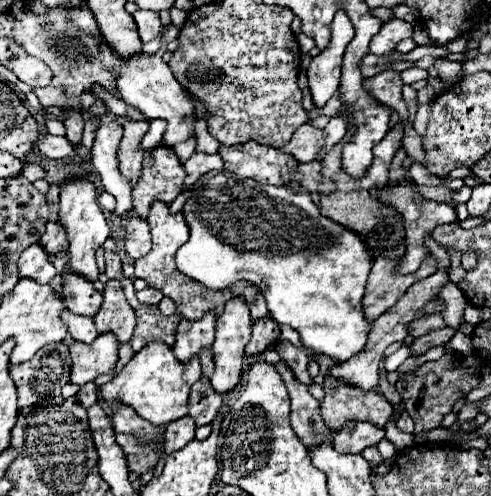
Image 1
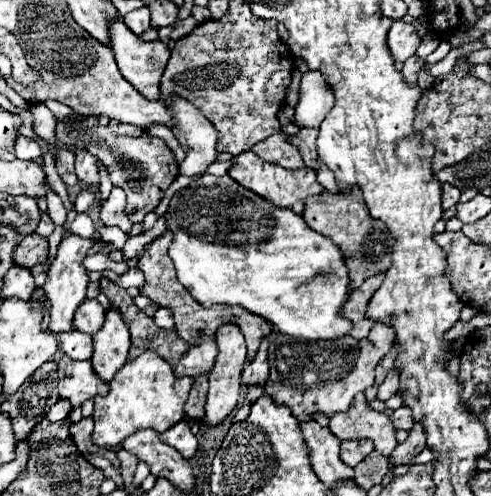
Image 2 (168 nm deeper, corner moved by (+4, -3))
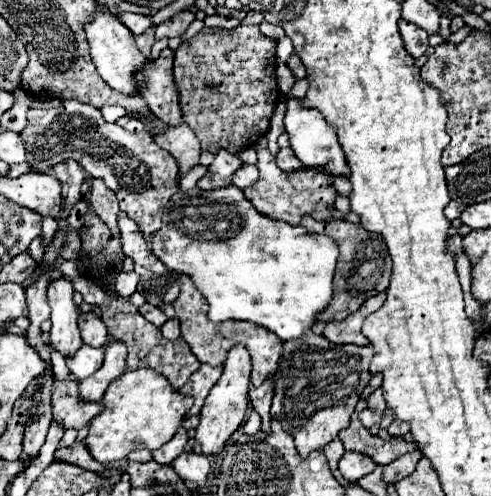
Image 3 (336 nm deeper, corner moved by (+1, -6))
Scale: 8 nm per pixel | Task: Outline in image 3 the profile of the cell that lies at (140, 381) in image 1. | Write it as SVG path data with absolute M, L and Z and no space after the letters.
M150 368L126 370L108 386L102 402L104 410L92 418L90 432L84 440L94 460L102 464L122 460L138 448L162 448L176 434L182 418L192 406L192 398L188 394L174 390L162 374L156 374L156 370Z

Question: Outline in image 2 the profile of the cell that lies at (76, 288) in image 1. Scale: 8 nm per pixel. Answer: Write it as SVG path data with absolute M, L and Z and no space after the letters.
M85 299L79 307L79 311L75 313L75 319L73 319L73 325L77 331L81 333L87 333L87 335L93 335L99 331L99 327L103 327L105 323L105 307L101 307L97 303L97 299Z

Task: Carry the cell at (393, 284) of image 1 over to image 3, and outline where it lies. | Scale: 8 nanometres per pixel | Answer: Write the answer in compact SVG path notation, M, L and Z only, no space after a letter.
M386 292L382 294L376 294L376 296L370 296L354 314L350 314L348 318L344 320L332 320L332 322L326 322L324 324L324 330L322 334L334 342L334 344L356 344L356 346L364 346L368 344L368 338L362 336L362 322L368 314L372 314L374 310L378 310L382 304L384 304L384 298L386 298Z

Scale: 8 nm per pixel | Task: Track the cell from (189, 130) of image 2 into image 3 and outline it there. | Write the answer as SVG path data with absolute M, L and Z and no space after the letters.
M218 150L214 154L214 162L208 166L208 174L198 180L198 188L214 190L220 186L232 184L232 172L242 166L242 160L236 154L228 154L226 150Z

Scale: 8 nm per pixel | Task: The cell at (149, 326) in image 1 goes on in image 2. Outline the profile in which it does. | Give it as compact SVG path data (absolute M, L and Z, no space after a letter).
M101 279L101 293L105 293L105 297L109 299L111 307L121 313L121 317L125 319L125 323L127 323L127 327L129 327L129 333L131 333L129 359L139 357L143 351L155 351L159 357L163 357L163 359L175 369L175 365L179 363L179 359L189 351L189 345L177 335L177 331L175 331L175 329L173 329L173 331L163 331L163 329L155 327L153 319L147 317L147 315L143 315L143 311L139 311L139 309L135 307L135 303L133 303L133 299L127 295L127 291L121 289L121 287L117 287L113 281Z

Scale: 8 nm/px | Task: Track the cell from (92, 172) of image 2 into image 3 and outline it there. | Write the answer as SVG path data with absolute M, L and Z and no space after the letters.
M92 178L92 188L90 188L90 206L98 214L98 218L110 228L112 236L118 236L118 200L112 190L106 188L106 184L100 178Z

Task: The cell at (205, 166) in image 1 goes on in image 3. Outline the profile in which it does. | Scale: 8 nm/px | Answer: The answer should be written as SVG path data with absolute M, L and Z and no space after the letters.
M244 164L242 168L238 168L238 174L234 174L234 184L240 190L246 188L246 186L250 186L250 184L254 184L256 180L258 180L258 170L252 164Z

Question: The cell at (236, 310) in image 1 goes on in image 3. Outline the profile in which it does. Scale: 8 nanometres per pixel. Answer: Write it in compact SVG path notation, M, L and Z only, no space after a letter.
M232 346L224 362L224 374L210 390L204 408L200 412L200 424L196 428L196 454L216 454L222 450L232 432L244 422L248 410L248 388L250 388L250 354L244 346Z

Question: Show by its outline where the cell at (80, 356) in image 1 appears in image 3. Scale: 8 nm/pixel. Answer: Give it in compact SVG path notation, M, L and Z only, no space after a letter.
M54 378L52 386L52 414L54 420L64 422L66 428L82 428L98 412L102 412L102 402L78 402L80 380L60 380Z

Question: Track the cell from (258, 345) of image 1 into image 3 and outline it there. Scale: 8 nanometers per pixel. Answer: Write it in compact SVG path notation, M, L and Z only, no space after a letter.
M266 378L266 382L262 382L260 386L252 386L250 388L250 402L252 408L262 416L262 430L270 432L270 402L274 396L274 380Z

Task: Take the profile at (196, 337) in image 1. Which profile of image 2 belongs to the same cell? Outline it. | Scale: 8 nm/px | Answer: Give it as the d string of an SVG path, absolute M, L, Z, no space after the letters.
M201 339L199 345L191 347L191 351L187 355L183 355L183 359L179 361L175 375L177 377L199 377L203 373L209 373L215 357L217 357L217 343L213 339Z

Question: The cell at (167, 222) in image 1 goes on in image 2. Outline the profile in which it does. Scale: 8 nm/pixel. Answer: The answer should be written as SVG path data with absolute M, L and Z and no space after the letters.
M163 233L159 239L155 239L147 249L145 253L141 255L137 267L145 273L145 287L141 289L141 293L145 297L149 297L151 301L155 301L157 305L161 307L167 307L171 309L173 317L175 317L175 329L179 331L179 335L189 343L189 345L195 345L199 343L199 335L205 333L209 337L215 337L217 329L225 323L233 323L241 329L241 333L245 335L245 341L247 341L247 359L251 361L255 355L257 355L257 349L259 349L259 343L271 335L271 323L267 323L265 319L259 319L257 315L251 315L249 311L243 311L243 307L211 307L209 311L199 305L191 295L189 291L177 281L177 275L175 275L175 267L173 267L173 261L171 257L167 255L167 249L171 245L171 235Z

